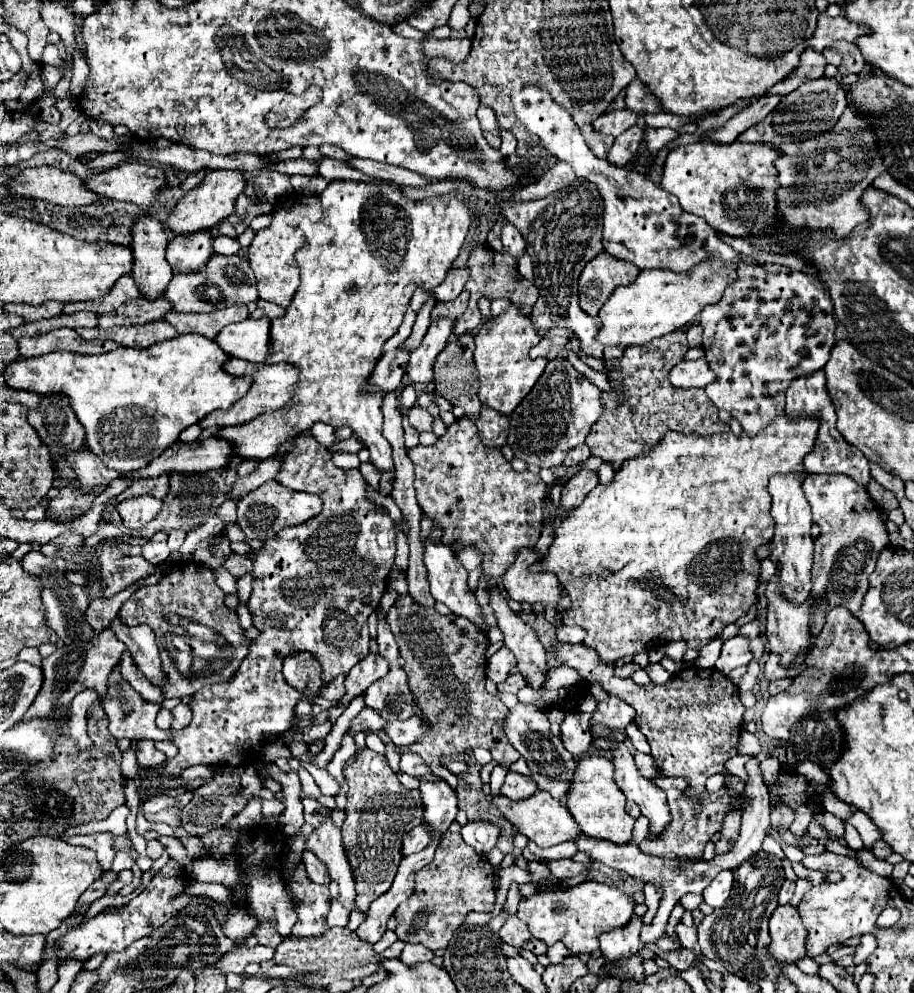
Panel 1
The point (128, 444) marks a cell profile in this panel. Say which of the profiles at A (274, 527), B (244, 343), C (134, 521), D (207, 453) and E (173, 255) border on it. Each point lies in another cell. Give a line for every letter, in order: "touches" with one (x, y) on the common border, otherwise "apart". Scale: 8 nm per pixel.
A: apart
B: touches (221, 348)
C: apart
D: touches (151, 460)
E: apart

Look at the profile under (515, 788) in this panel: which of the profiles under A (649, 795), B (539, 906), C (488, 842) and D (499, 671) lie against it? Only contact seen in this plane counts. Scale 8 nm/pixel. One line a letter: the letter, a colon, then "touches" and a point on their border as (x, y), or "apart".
A: apart
B: apart
C: apart
D: apart

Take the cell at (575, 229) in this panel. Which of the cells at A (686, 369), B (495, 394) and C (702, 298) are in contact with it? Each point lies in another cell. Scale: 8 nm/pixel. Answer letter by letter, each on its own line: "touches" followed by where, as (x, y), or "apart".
A: apart
B: touches (534, 326)
C: touches (598, 331)

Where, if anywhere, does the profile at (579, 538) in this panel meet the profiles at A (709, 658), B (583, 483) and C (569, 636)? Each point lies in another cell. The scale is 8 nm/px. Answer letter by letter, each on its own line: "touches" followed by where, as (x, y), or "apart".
A: touches (706, 645)
B: touches (577, 506)
C: touches (578, 626)

